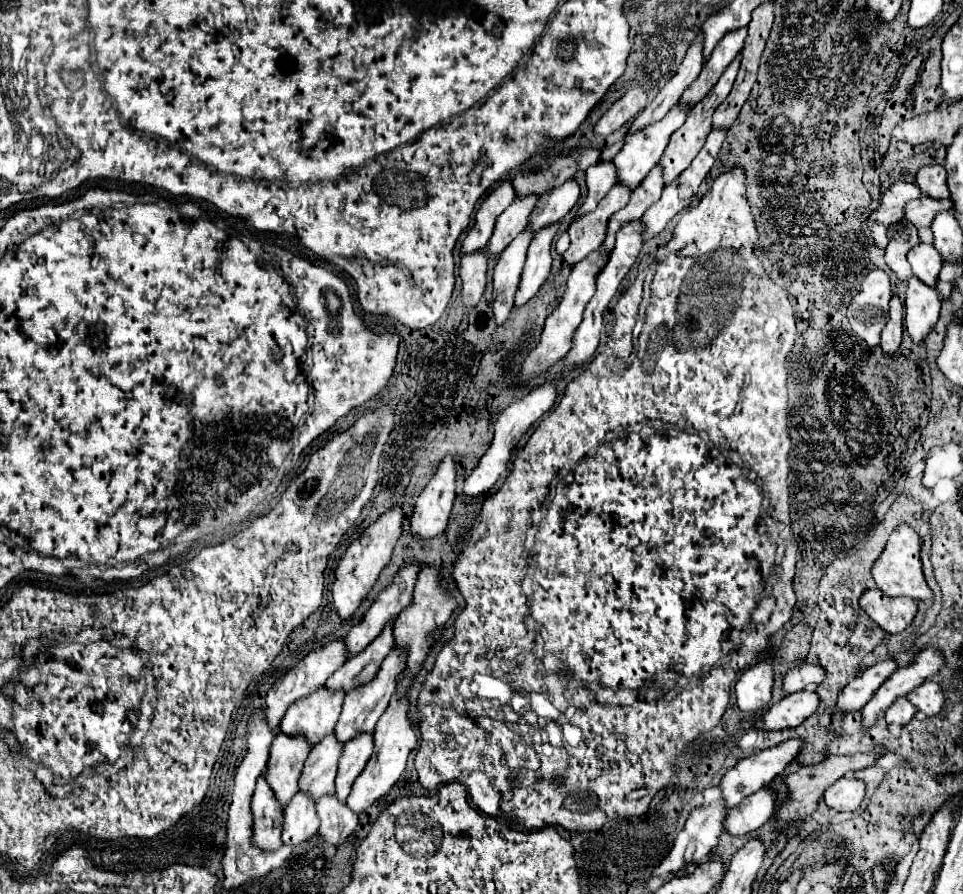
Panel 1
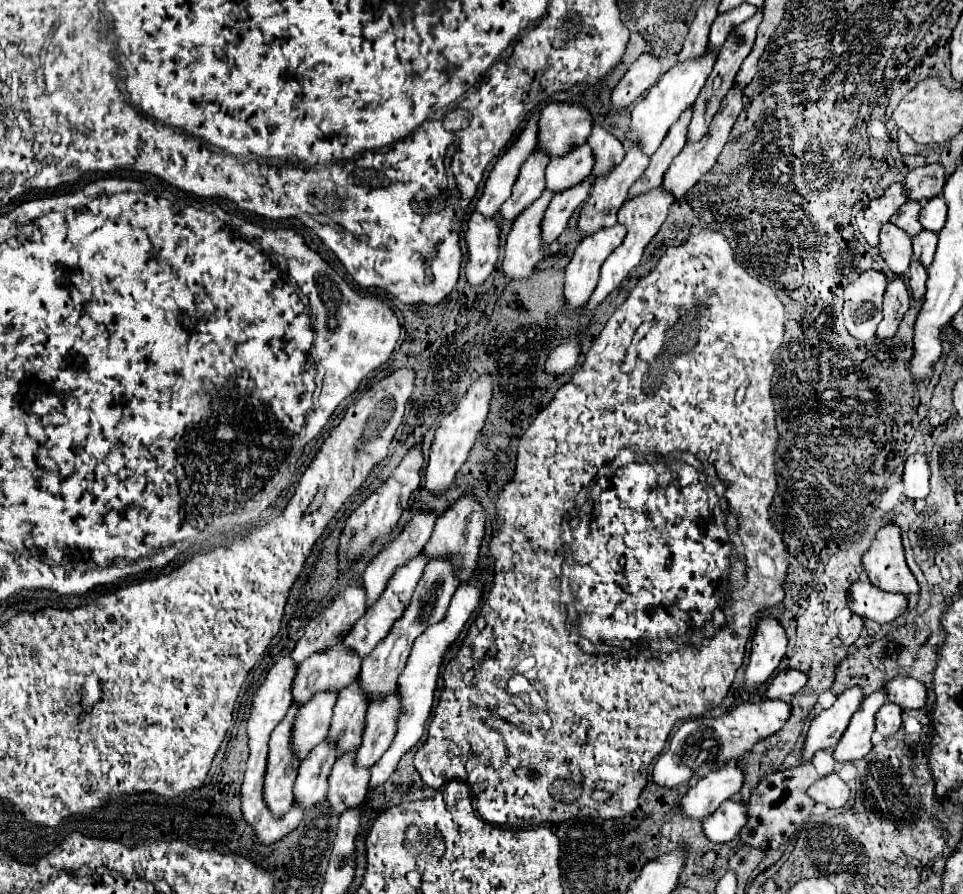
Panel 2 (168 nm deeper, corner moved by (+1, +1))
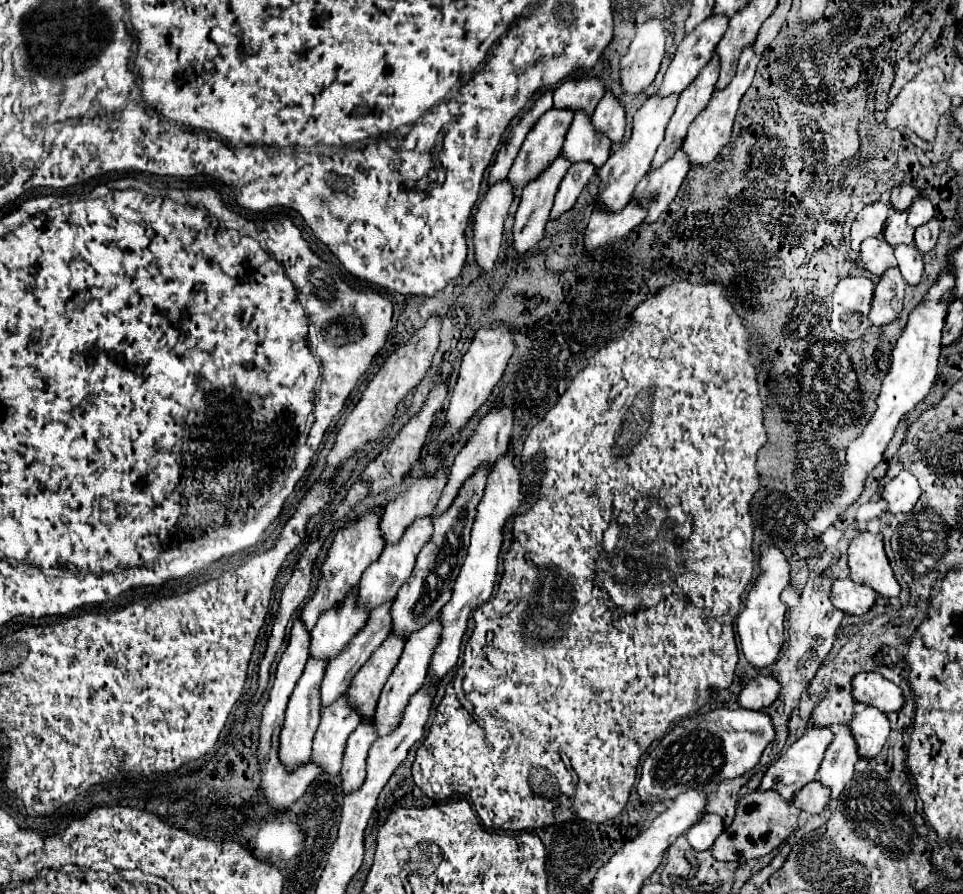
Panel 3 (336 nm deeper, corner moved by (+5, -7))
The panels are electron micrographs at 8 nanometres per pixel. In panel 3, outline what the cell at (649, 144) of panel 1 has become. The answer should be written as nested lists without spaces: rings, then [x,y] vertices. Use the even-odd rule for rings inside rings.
[[[712,14],[702,24],[698,24],[690,34],[684,36],[664,74],[664,82],[660,88],[662,94],[684,92],[686,84],[694,80],[702,64],[710,60],[710,52],[716,50],[720,36],[724,36],[728,28],[728,20],[730,20],[728,16]]]

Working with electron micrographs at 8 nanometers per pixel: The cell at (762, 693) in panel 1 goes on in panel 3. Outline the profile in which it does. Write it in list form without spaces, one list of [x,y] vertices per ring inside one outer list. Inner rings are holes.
[[[760,544],[758,564],[760,564],[760,572],[748,592],[746,608],[738,616],[736,630],[738,630],[740,646],[742,646],[746,660],[750,664],[754,664],[756,668],[764,668],[764,666],[770,666],[778,658],[782,642],[784,642],[786,606],[780,600],[780,592],[790,582],[790,566],[788,566],[786,556],[782,554],[782,550],[776,544]]]

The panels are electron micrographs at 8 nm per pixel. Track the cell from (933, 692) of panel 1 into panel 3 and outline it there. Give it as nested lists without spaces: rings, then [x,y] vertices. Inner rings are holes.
[[[860,672],[852,678],[852,696],[856,702],[874,706],[880,712],[896,712],[902,708],[902,690],[876,672]]]

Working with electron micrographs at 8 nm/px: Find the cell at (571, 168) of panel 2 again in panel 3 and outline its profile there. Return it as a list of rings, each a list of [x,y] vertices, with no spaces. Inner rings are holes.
[[[578,110],[566,134],[562,154],[572,164],[578,160],[590,160],[596,168],[600,168],[610,156],[610,146],[612,146],[610,138],[594,128],[592,118],[586,112]]]

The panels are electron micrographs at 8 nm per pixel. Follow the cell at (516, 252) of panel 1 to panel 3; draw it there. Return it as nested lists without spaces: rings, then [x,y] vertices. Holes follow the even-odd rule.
[[[562,154],[556,156],[556,160],[544,168],[544,172],[540,172],[538,178],[534,178],[532,182],[528,182],[524,188],[522,188],[522,196],[520,196],[520,206],[516,210],[516,222],[514,222],[514,246],[516,246],[516,252],[518,254],[524,254],[528,248],[534,248],[542,236],[544,236],[544,226],[550,218],[550,210],[552,210],[552,204],[554,204],[554,196],[556,196],[556,190],[564,178],[564,174],[568,172],[570,168],[570,160],[566,160]]]

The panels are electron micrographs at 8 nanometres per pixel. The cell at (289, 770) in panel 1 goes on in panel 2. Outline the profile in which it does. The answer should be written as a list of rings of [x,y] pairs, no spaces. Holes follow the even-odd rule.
[[[318,692],[314,700],[306,702],[298,710],[292,724],[292,732],[290,732],[290,746],[294,750],[294,756],[300,762],[310,754],[314,746],[324,742],[336,698],[338,694],[334,692]]]

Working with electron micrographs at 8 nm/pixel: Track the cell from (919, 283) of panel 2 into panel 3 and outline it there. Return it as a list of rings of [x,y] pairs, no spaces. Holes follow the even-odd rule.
[[[902,244],[894,248],[896,260],[898,260],[898,268],[902,272],[902,278],[906,280],[906,284],[916,286],[920,282],[922,276],[922,254],[918,252],[918,248],[914,244]]]

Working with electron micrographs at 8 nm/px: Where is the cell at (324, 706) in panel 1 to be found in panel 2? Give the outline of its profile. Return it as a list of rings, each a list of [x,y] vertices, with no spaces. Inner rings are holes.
[[[342,644],[334,648],[334,652],[320,652],[318,656],[310,656],[292,682],[292,700],[302,706],[318,692],[340,692],[354,682],[358,676],[362,660],[358,656],[350,656]]]

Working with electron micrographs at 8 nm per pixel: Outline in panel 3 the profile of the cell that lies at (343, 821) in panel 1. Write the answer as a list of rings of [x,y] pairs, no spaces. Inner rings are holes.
[[[374,718],[362,720],[360,726],[350,734],[344,750],[344,766],[340,772],[346,794],[358,790],[366,778],[366,756],[376,738],[378,734],[374,728]]]

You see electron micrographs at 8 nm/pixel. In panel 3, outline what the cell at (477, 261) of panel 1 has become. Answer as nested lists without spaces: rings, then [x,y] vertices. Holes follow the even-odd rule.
[[[504,178],[498,184],[490,186],[484,200],[474,214],[474,248],[476,262],[482,270],[492,270],[502,242],[504,218],[514,200],[514,188],[510,180]]]

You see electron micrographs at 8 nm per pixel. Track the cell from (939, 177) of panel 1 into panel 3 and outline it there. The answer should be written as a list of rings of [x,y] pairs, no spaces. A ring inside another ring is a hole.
[[[906,184],[896,186],[890,190],[890,206],[894,210],[906,210],[918,196],[920,196],[920,190],[914,186],[906,186]]]

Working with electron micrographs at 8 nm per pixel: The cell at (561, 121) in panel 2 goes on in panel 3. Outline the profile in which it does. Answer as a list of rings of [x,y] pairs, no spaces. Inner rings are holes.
[[[582,76],[562,82],[554,90],[554,106],[574,108],[592,114],[598,100],[604,96],[604,80],[598,76]]]

